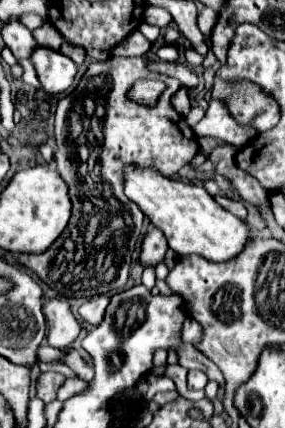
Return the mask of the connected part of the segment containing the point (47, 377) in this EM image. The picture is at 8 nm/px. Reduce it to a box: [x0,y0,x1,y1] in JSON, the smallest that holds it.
[37,372,65,402]

